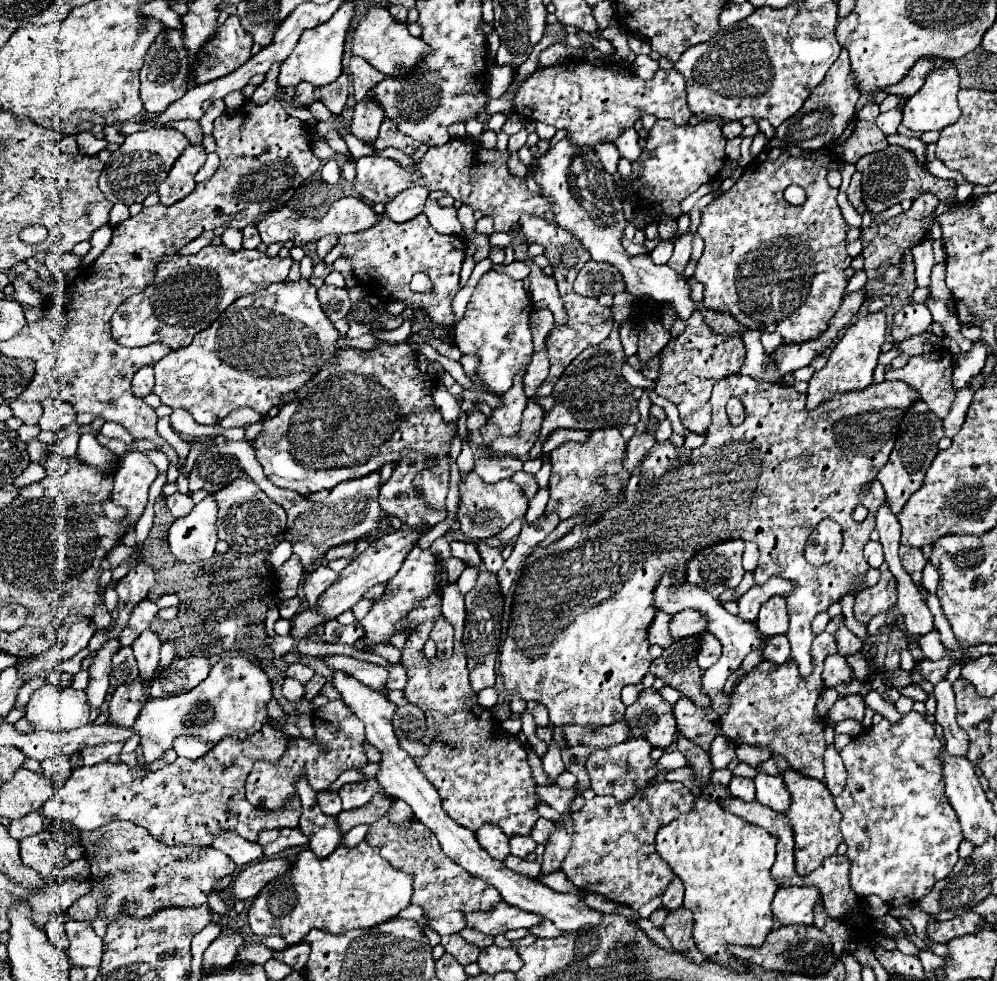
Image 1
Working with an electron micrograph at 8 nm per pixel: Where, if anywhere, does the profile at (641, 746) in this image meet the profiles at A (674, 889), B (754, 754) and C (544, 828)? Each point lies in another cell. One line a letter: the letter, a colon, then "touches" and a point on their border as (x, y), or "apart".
A: apart
B: apart
C: apart

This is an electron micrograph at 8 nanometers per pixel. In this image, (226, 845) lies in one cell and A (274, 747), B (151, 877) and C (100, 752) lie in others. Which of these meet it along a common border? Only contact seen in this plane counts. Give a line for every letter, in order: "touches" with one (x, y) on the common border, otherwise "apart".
A: touches (232, 831)
B: touches (225, 854)
C: apart

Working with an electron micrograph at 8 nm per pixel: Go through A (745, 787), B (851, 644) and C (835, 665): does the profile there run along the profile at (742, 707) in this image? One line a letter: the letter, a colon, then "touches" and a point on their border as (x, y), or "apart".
A: apart
B: touches (835, 635)
C: touches (822, 669)

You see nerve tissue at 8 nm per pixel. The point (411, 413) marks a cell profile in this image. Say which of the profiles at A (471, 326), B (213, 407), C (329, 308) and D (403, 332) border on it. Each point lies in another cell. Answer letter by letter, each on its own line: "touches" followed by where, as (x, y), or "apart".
A: apart
B: touches (317, 372)
C: apart
D: touches (392, 343)

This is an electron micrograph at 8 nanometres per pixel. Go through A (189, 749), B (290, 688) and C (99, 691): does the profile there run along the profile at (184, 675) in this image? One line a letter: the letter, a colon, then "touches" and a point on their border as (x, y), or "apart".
A: apart
B: apart
C: apart

